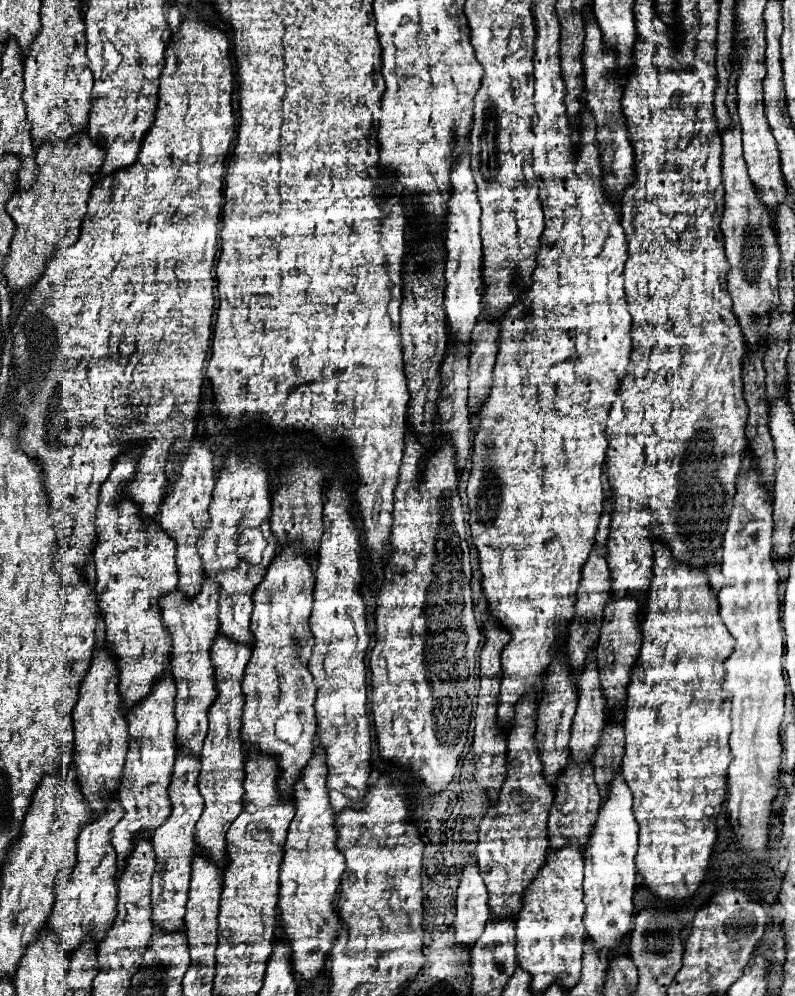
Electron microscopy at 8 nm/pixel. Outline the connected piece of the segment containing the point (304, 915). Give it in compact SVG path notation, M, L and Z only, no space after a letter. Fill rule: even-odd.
M315 745L307 767L303 767L299 779L293 785L297 811L287 831L279 877L279 919L293 949L293 971L299 973L303 979L313 979L323 969L325 957L331 951L335 935L339 931L339 919L335 915L333 903L337 887L341 883L341 875L345 871L345 859L339 847L335 847L335 811L329 803L325 777L325 751L321 745Z

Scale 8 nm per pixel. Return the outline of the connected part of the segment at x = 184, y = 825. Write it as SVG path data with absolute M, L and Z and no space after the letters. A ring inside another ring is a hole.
M177 755L173 777L171 777L171 783L167 789L169 801L171 801L171 815L167 817L167 821L161 827L155 829L153 839L151 839L155 855L157 855L157 869L153 873L153 887L151 887L153 923L157 923L159 927L165 927L167 931L175 931L177 927L183 927L183 915L185 915L185 903L187 903L187 891L189 891L189 879L191 879L191 859L195 853L195 825L197 825L201 811L203 811L203 799L197 791L199 763L201 763L199 757L191 759L191 755Z

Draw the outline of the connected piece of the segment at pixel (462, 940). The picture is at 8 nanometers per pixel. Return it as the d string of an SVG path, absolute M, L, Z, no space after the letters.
M467 857L467 863L461 871L461 883L457 889L457 915L455 915L455 943L457 945L475 945L485 923L491 917L487 905L489 893L479 875L479 867L473 857Z

